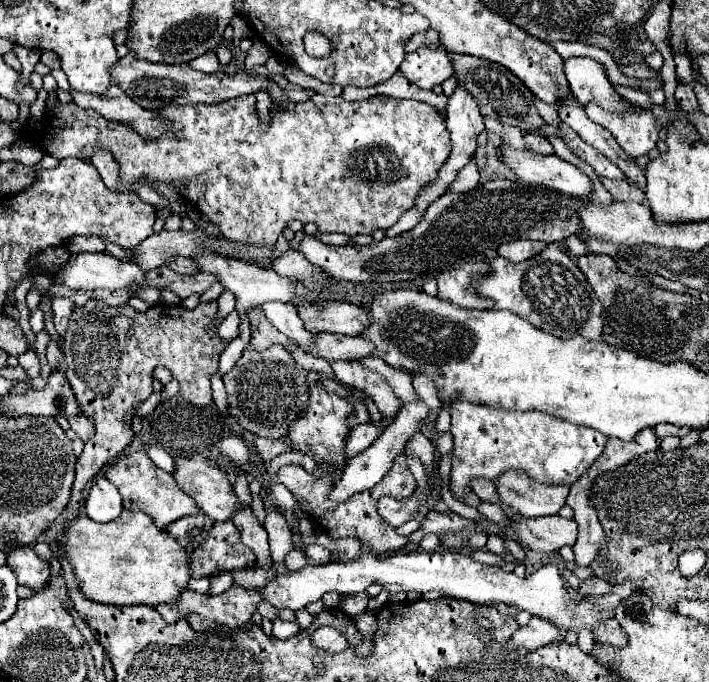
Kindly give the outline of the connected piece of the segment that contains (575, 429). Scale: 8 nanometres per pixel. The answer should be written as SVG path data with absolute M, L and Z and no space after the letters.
M460 399L452 403L450 415L454 435L450 489L458 499L470 491L472 477L486 477L494 481L502 471L512 467L522 469L540 483L572 485L596 461L608 439L596 429L554 419L546 413L492 409Z

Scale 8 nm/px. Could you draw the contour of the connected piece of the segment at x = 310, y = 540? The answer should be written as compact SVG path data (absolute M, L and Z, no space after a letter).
M316 533L310 537L302 537L302 542L305 546L316 543L325 547L336 555L340 562L357 559L360 556L361 543L356 538L347 537L335 540L325 533Z

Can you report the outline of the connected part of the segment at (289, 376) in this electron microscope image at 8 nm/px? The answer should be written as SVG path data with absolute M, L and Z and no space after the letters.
M274 345L266 351L244 349L234 369L224 375L230 413L250 433L260 437L282 439L286 437L286 427L308 405L306 375L308 373L296 365L296 361L282 345Z

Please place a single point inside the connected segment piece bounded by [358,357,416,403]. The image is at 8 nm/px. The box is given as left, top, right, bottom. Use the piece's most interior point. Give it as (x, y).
(401, 382)

